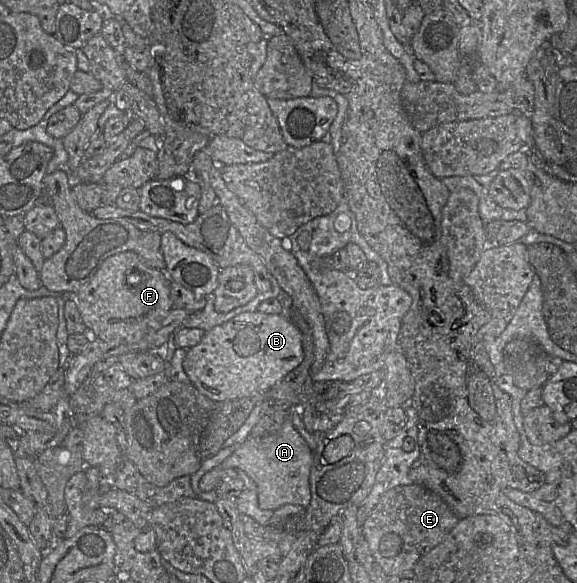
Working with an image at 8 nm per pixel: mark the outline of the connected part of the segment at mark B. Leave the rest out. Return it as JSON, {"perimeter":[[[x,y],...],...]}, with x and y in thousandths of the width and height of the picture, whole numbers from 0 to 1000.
{"perimeter":[[[440,533],[357,569],[347,588],[324,600],[317,626],[343,671],[381,691],[459,674],[525,616],[525,573],[499,544]]]}

